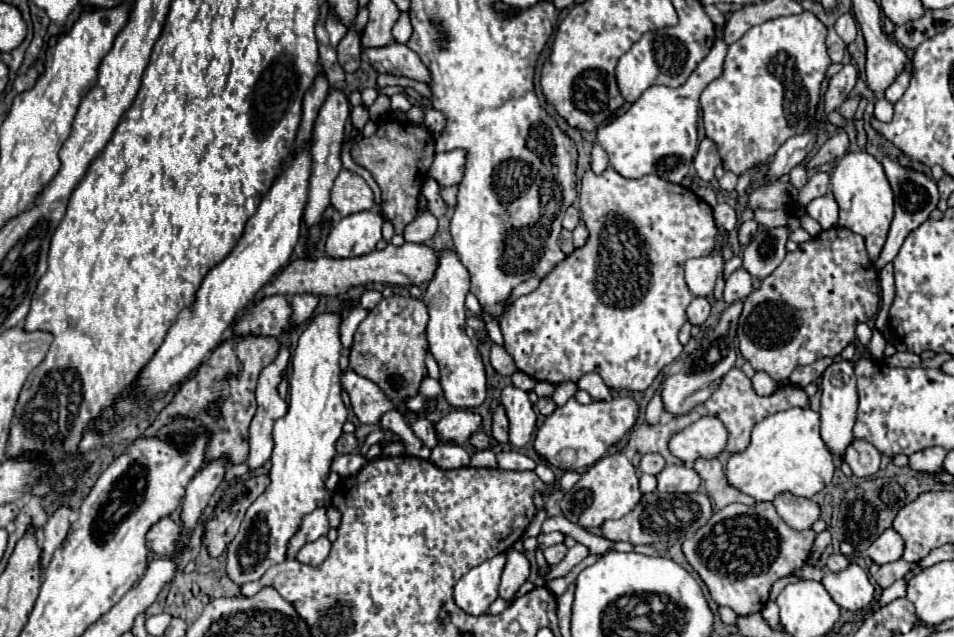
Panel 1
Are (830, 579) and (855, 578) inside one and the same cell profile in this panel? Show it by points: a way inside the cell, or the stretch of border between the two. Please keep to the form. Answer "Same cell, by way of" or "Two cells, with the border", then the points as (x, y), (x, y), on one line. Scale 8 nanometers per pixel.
Same cell, by way of (842, 584)

